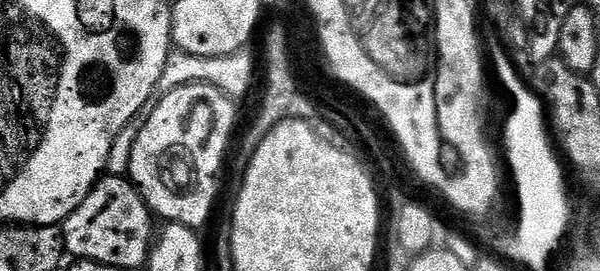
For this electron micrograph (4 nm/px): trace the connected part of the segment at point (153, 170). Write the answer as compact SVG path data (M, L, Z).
M189 84L171 91L151 114L143 131L131 148L129 172L127 174L145 204L162 222L185 225L188 229L201 231L213 213L217 201L217 176L233 137L233 124L237 121L237 105L213 85Z

